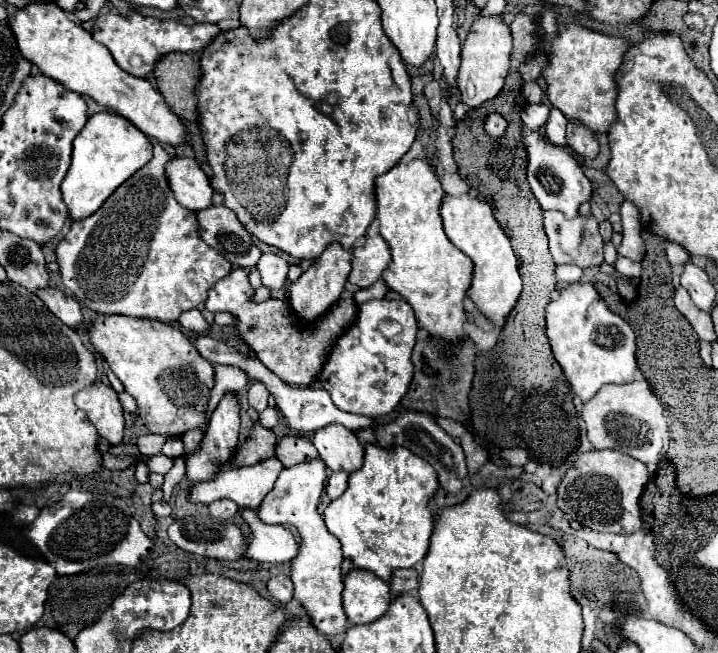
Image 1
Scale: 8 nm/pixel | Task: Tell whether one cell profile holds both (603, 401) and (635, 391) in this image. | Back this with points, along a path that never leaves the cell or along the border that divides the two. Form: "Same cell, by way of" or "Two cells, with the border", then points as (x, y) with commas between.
Same cell, by way of (618, 394)

